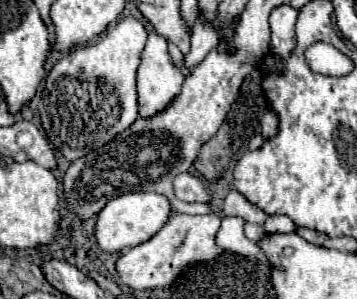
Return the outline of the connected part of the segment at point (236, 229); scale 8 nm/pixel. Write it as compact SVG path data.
M224 218L222 220L222 226L216 234L216 244L222 248L222 250L230 250L230 252L236 252L236 254L246 254L248 258L258 258L260 262L268 264L266 256L258 250L258 246L248 240L244 236L244 220L242 218Z

